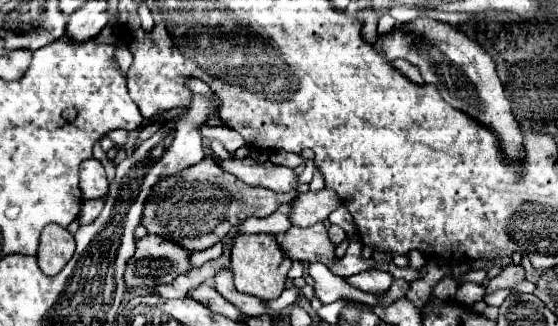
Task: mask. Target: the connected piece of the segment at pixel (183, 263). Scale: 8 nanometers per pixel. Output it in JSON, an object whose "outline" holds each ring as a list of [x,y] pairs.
{"outline":[[[158,235],[138,239],[136,253],[130,263],[126,263],[126,287],[156,287],[174,281],[174,277],[190,269],[188,255],[190,251]]]}

